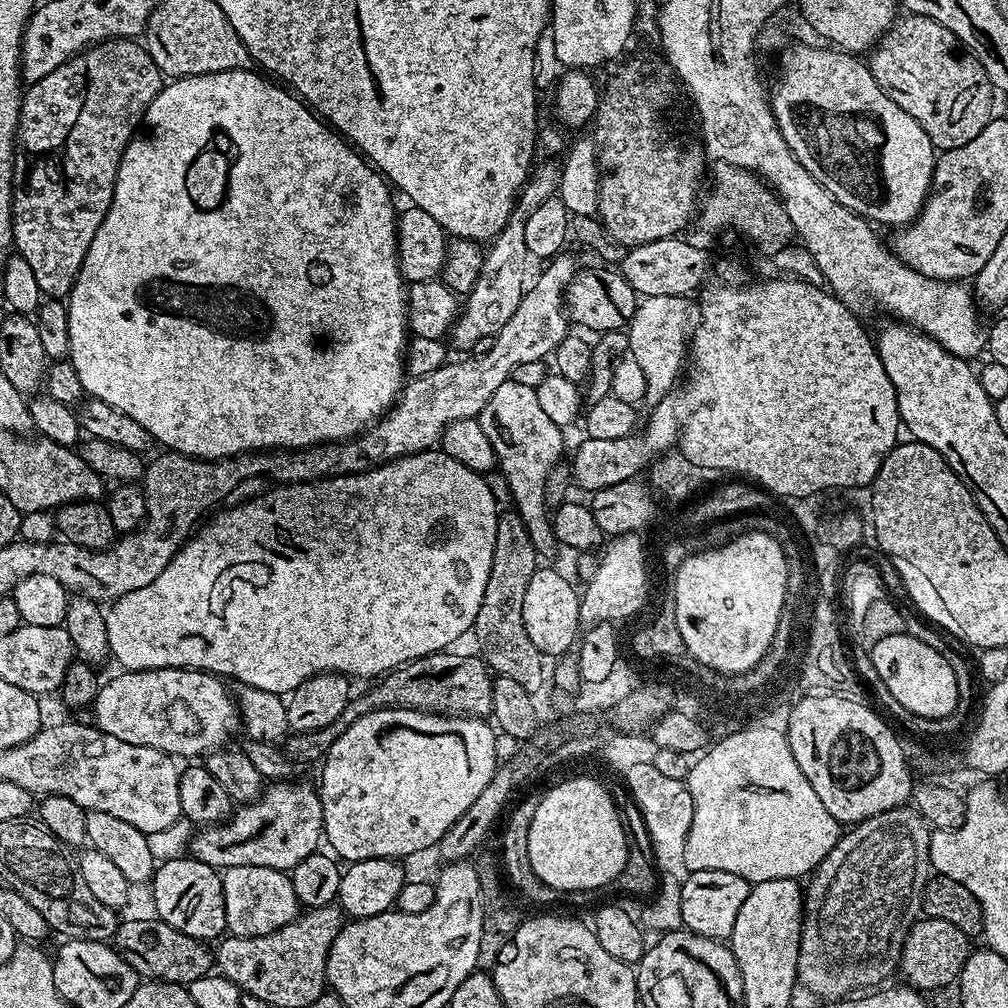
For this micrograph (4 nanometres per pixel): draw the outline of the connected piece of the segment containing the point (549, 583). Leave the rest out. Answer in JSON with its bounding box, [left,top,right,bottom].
[522,567,581,658]

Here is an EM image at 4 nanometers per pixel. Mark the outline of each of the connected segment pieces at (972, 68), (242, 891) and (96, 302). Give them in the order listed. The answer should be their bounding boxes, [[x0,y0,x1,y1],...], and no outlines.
[[867,15,994,150],[222,867,302,937],[66,69,408,460]]

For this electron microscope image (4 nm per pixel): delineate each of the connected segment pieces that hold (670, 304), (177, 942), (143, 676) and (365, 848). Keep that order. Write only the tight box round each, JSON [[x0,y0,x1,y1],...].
[[626,295,694,406],[114,919,214,986],[92,667,242,758],[318,708,498,862]]

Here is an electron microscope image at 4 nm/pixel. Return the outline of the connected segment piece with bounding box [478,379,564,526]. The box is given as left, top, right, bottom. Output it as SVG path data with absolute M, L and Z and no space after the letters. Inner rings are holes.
M512 379L494 390L494 398L486 402L478 419L486 438L490 438L490 446L494 446L499 471L504 473L509 483L512 504L518 509L522 522L534 526L542 518L548 475L564 452L561 425L550 422L549 416L542 411L534 388L522 386Z

